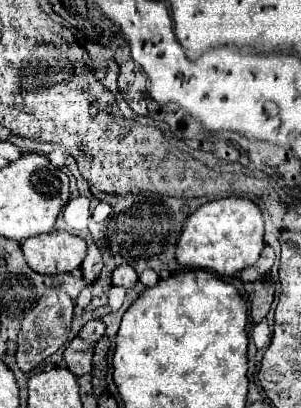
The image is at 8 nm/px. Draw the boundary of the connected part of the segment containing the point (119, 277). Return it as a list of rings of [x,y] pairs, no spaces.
[[[121,265],[113,271],[113,285],[121,285],[129,289],[129,287],[135,287],[135,283],[137,283],[137,273],[131,265]]]

